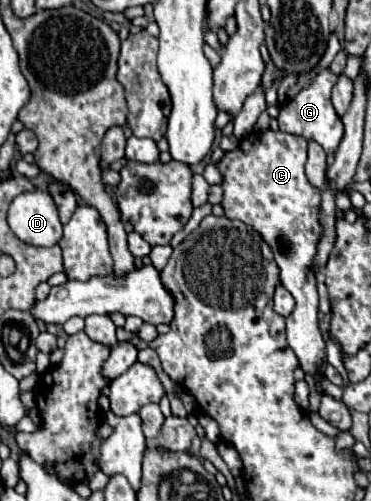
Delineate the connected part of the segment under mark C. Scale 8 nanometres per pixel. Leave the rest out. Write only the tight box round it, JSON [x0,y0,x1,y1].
[216,132,342,398]

